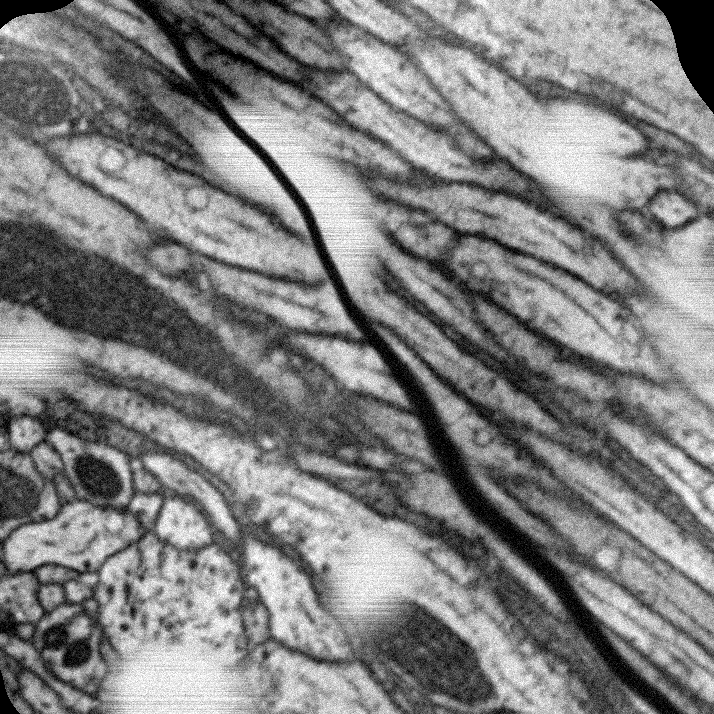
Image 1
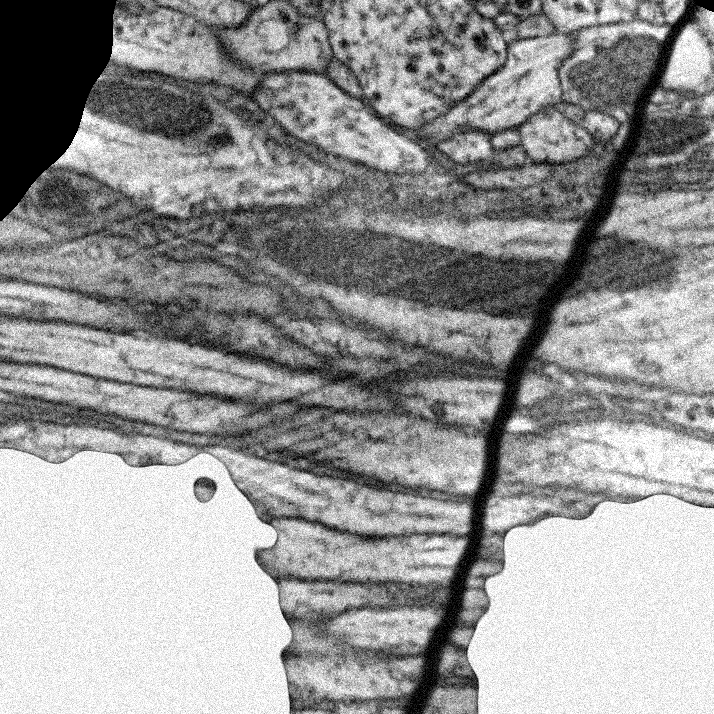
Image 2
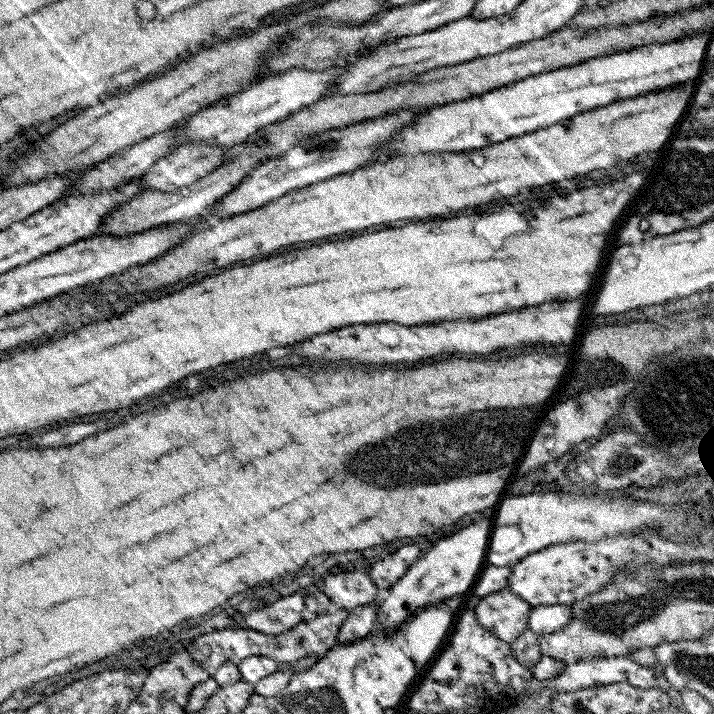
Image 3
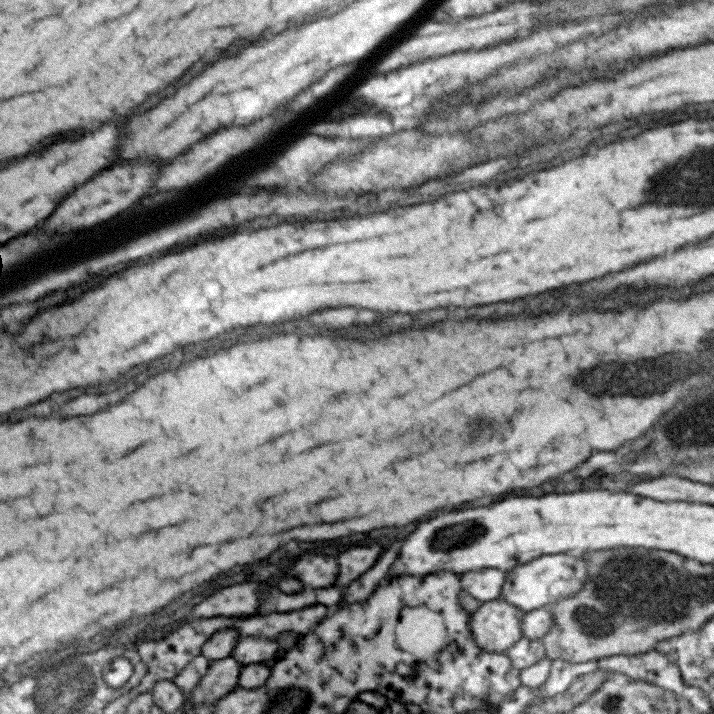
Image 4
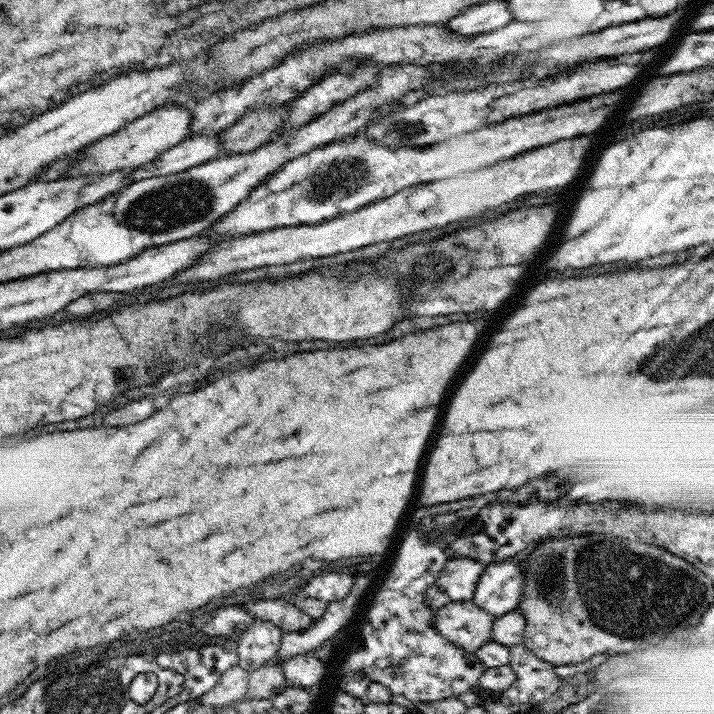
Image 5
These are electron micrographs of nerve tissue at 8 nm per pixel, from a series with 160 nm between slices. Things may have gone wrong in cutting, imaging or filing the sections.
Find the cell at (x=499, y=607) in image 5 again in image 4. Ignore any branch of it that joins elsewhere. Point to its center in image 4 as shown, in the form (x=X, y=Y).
(x=546, y=579)

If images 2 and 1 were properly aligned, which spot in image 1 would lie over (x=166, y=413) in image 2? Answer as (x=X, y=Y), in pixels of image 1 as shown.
(x=542, y=417)

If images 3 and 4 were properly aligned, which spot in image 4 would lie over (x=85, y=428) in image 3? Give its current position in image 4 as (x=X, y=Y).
(x=70, y=412)

